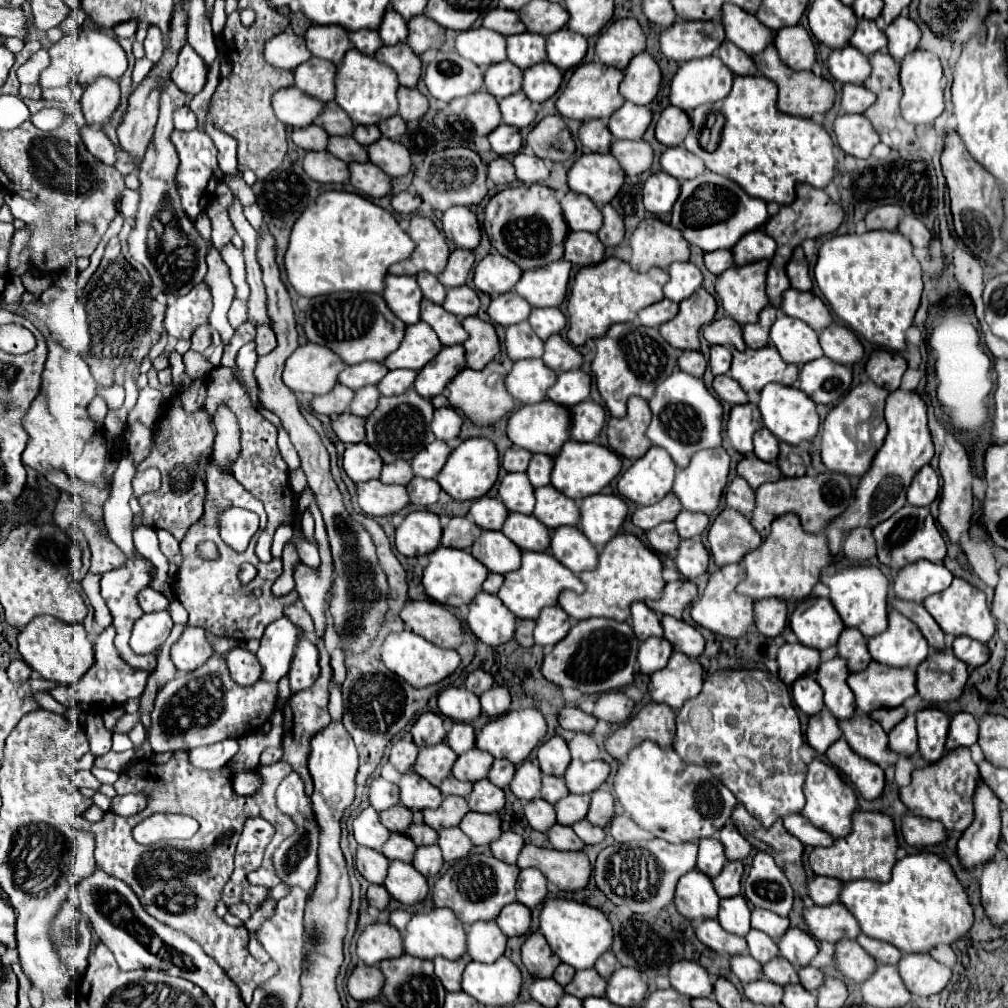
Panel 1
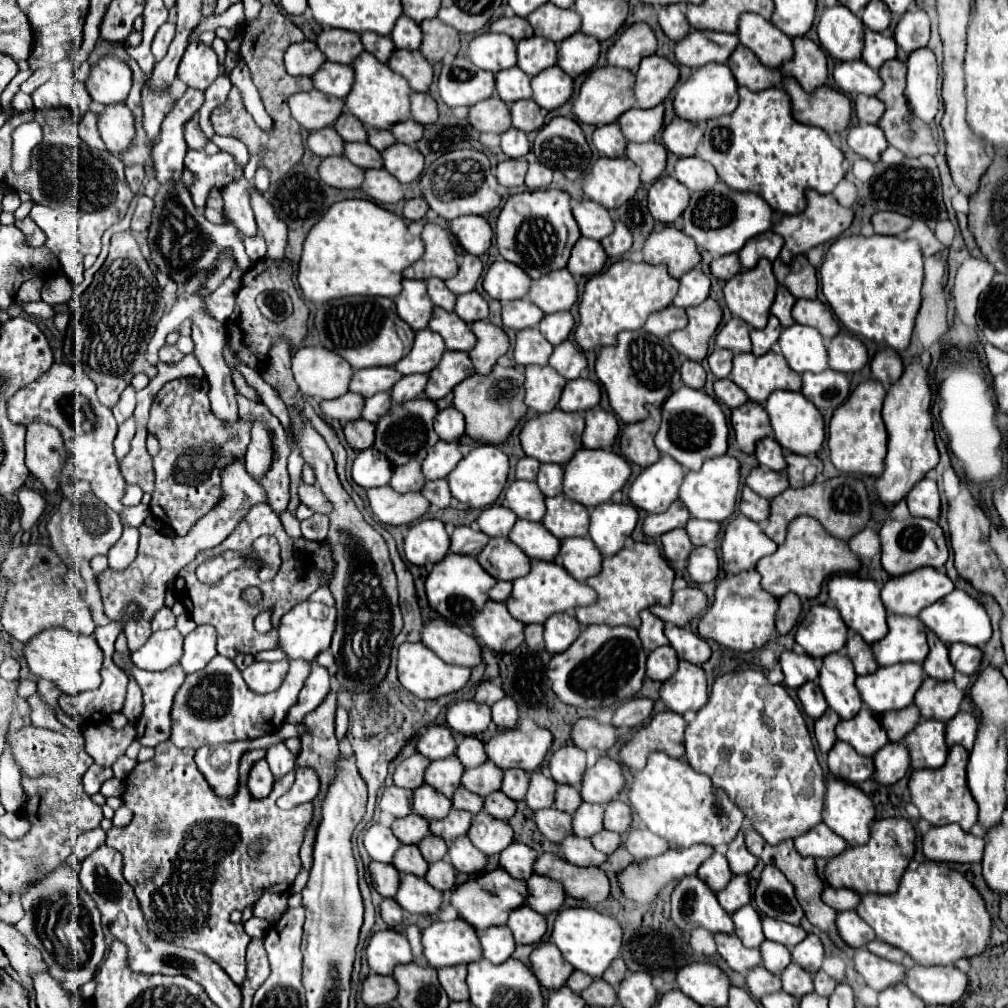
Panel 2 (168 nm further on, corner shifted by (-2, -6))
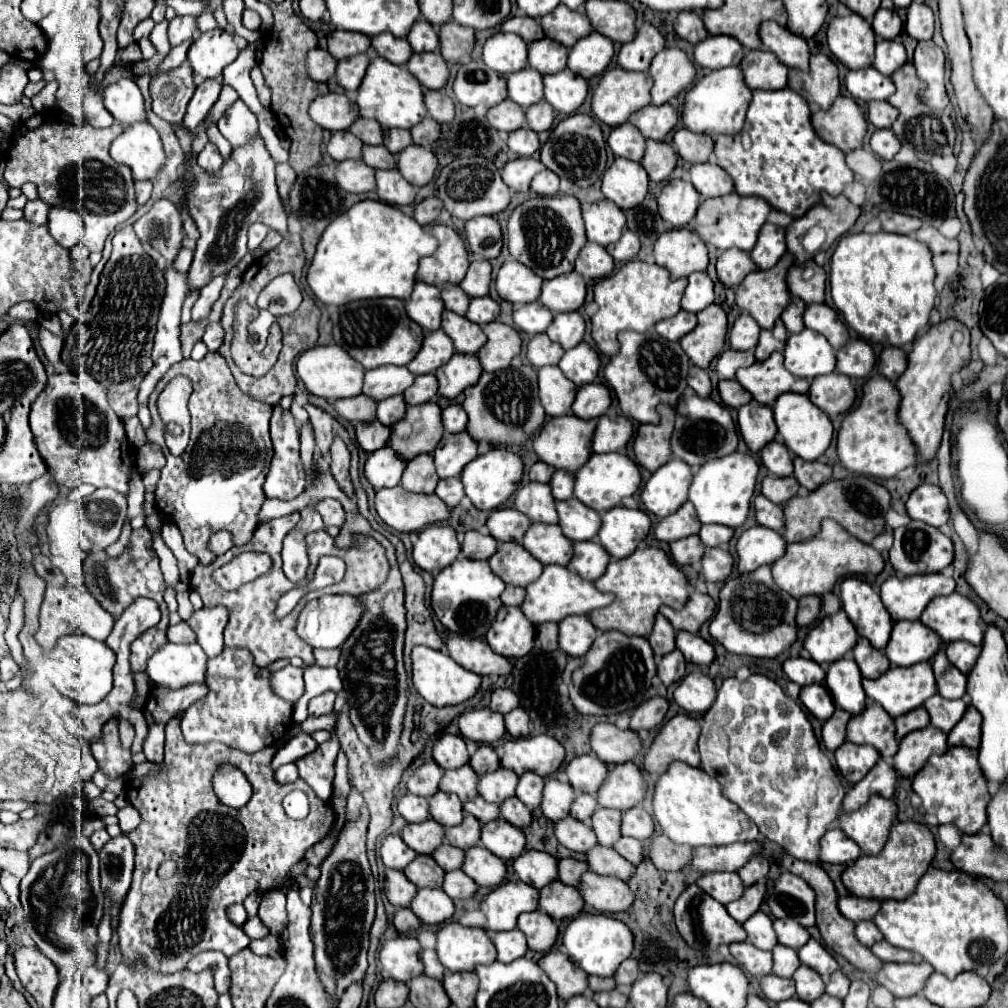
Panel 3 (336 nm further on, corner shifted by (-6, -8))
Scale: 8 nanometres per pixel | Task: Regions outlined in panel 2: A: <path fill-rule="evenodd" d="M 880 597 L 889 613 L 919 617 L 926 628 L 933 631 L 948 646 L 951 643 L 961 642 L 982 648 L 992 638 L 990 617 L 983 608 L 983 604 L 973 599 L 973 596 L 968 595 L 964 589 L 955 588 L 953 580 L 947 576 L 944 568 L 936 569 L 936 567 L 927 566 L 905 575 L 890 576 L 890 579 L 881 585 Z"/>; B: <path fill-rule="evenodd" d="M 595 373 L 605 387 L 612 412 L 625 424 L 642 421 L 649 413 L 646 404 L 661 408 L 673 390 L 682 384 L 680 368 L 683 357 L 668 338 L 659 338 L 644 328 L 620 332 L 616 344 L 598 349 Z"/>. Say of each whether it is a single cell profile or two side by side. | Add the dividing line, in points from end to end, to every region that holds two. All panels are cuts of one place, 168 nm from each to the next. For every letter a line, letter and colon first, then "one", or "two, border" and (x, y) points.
A: two, border (955, 589), (926, 606), (918, 616)
B: one

